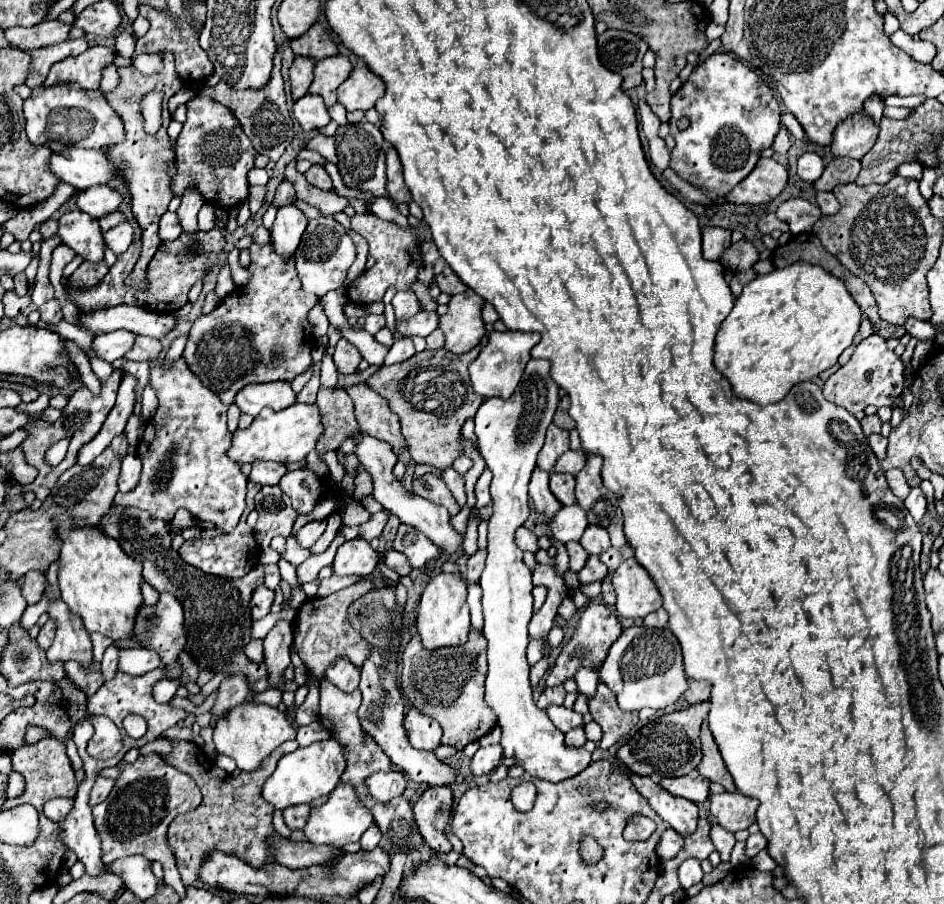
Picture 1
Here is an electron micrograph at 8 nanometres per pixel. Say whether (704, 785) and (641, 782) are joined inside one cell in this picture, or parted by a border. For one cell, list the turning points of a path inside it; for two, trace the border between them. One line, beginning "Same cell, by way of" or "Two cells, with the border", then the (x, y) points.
Two cells, with the border (660, 784), (670, 794), (687, 798), (690, 802), (697, 804)

